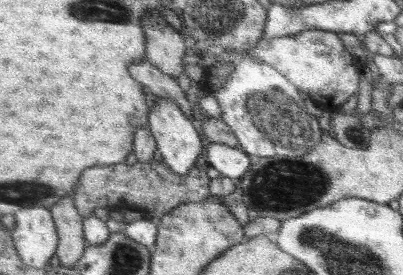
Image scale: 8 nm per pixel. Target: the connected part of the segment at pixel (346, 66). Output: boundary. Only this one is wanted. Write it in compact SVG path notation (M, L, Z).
M307 29L295 35L261 39L249 53L259 61L274 66L299 89L308 93L311 105L329 103L333 107L344 104L351 95L359 90L360 65L347 52L337 32L321 29Z

